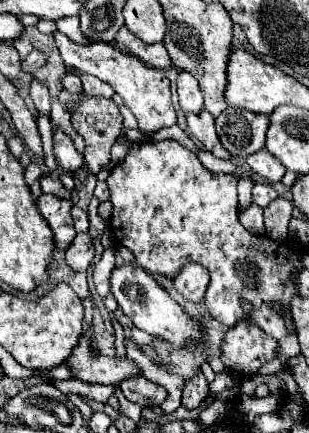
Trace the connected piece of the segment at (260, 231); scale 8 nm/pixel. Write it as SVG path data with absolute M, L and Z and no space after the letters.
M254 203L240 213L240 223L254 235L266 235L266 227L262 221L262 209Z

